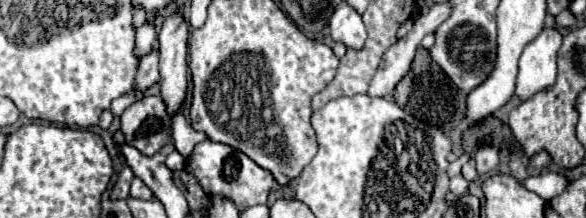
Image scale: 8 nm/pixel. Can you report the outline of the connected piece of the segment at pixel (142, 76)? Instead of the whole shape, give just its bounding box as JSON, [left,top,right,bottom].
[131,52,159,94]

